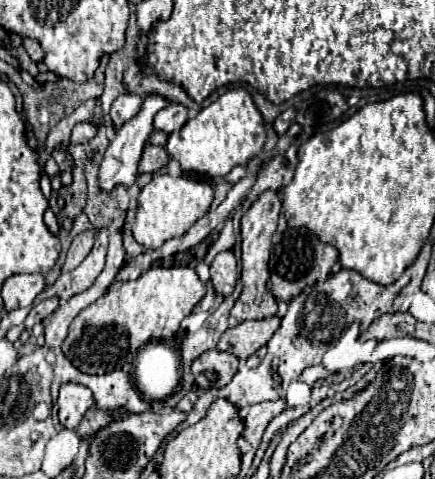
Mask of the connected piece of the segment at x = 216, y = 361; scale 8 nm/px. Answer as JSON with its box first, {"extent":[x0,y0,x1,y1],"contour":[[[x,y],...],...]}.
{"extent":[192,350,238,390],"contour":[[[208,350],[192,362],[192,374],[200,390],[222,388],[232,380],[236,372],[238,372],[238,358],[220,350]]]}

